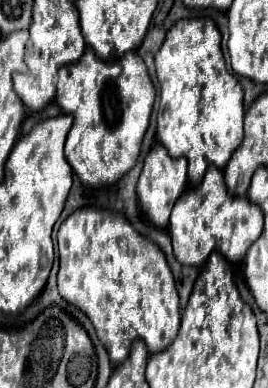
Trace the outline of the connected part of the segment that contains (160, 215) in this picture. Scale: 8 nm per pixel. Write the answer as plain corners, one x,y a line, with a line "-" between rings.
156,143
150,153
146,155
146,161
144,161
144,169
140,173
140,179
138,179
138,185
136,185
136,193
138,193
138,201
140,201
140,209
142,213
148,217
148,221
160,229
166,229
168,227
168,217
170,217
170,211
174,207
174,203
178,201
178,197
186,191
188,187
188,175
186,175
186,157
182,159
172,159
168,155
166,149
162,149
160,143

